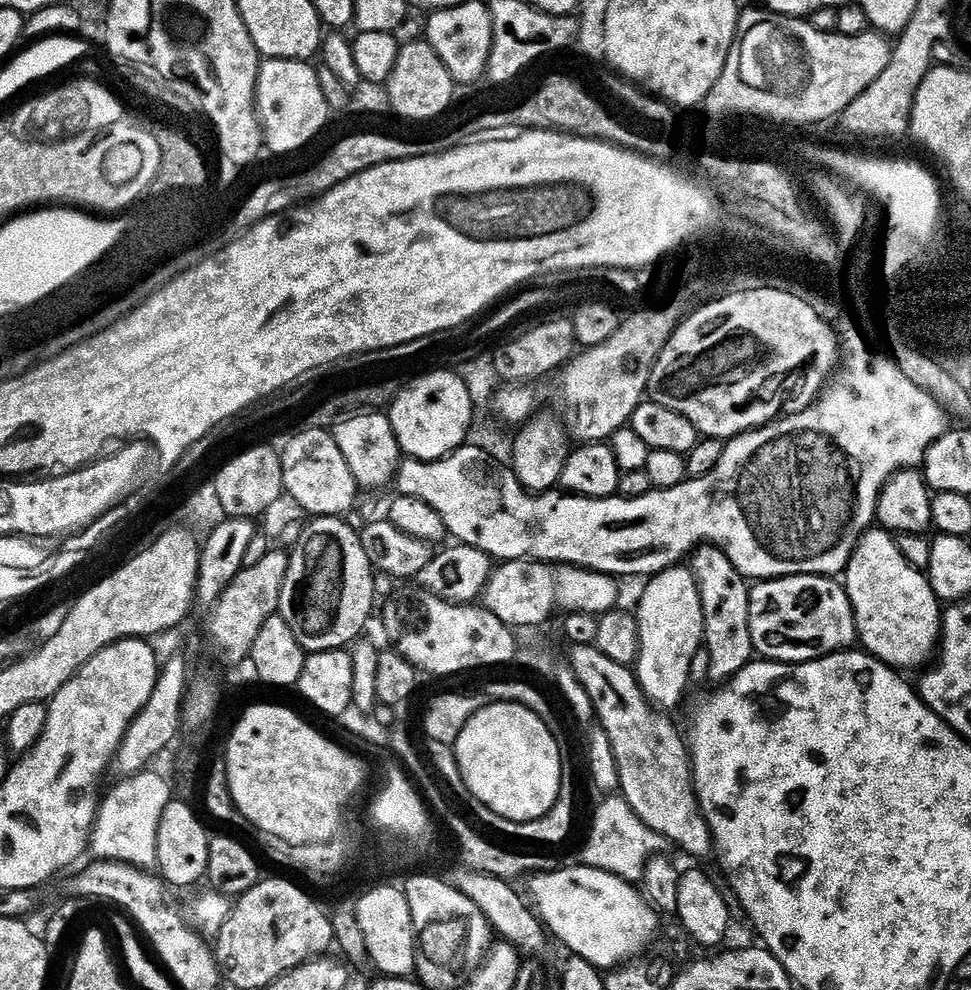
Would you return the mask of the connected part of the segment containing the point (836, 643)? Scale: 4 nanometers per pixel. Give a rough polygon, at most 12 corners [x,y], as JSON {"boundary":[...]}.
{"boundary":[[831,576],[751,585],[757,657],[805,664],[857,643]]}

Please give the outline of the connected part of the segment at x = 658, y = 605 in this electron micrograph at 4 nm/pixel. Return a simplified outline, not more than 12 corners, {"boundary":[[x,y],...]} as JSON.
{"boundary":[[691,567],[647,581],[636,679],[657,709],[676,708],[704,642]]}

